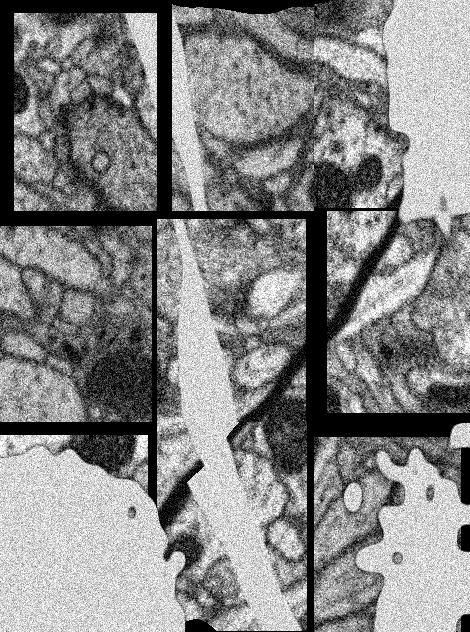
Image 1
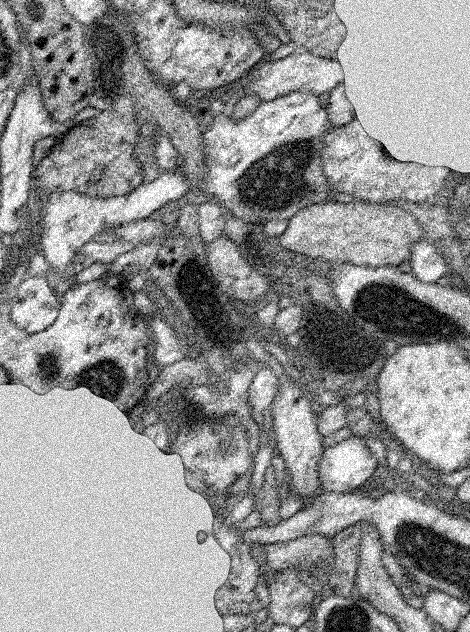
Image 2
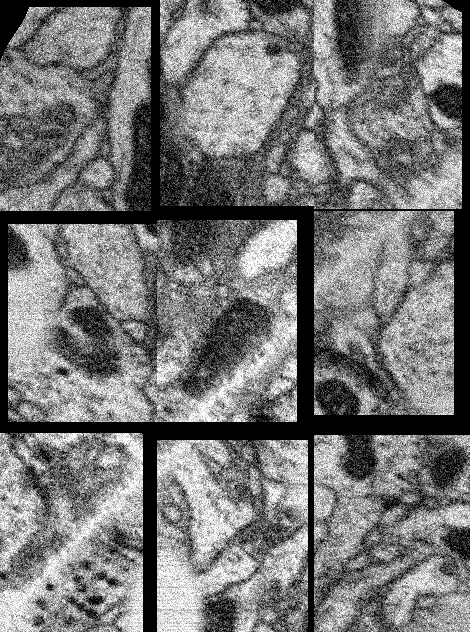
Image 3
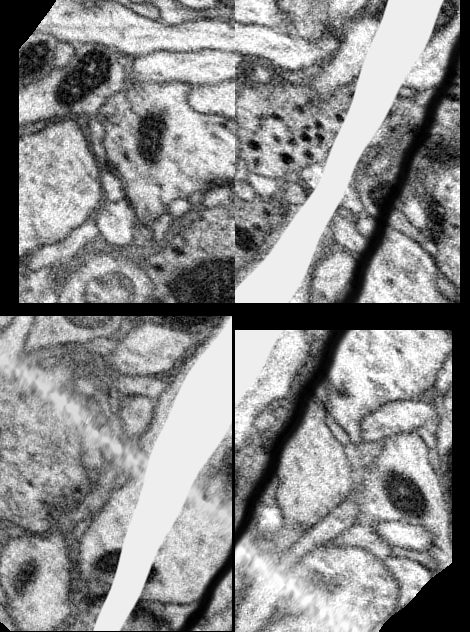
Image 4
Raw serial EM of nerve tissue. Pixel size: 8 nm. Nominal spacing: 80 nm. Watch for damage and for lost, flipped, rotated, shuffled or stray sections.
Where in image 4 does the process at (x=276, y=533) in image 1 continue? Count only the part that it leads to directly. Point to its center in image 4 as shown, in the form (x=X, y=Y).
(x=403, y=416)

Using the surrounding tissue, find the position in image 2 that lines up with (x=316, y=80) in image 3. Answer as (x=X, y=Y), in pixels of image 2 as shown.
(x=416, y=503)

